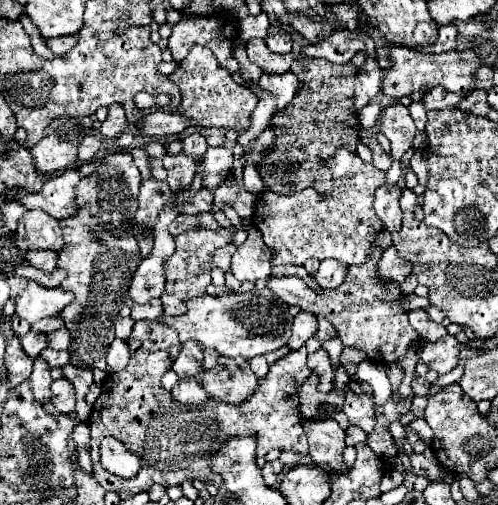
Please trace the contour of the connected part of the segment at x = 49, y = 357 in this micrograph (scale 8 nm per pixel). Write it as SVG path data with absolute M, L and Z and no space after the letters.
M46 347L44 351L40 351L38 357L44 359L50 369L52 369L52 367L64 367L64 365L70 363L68 351L54 351L54 349L48 349L48 347Z

